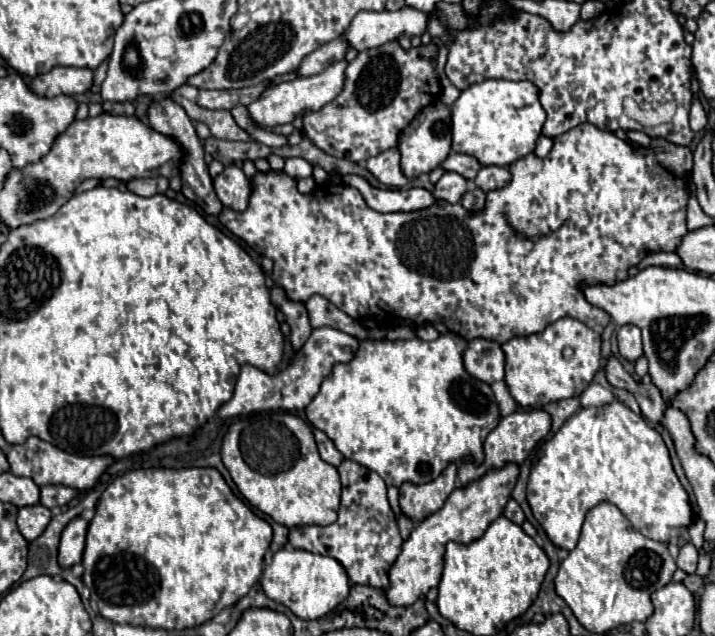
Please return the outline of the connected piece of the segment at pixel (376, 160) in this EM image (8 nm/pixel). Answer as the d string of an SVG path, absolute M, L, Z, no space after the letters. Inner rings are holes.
M397 148L385 150L373 158L367 160L367 170L385 186L395 186L401 188L409 182L409 178L403 176L401 168L399 168L399 152Z

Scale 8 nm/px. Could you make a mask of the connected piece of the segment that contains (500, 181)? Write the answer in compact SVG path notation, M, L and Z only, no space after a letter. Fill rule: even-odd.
M483 166L475 178L475 184L485 190L499 190L511 182L511 172L507 166Z

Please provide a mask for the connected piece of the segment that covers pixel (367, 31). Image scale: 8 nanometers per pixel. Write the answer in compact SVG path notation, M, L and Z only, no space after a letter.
M401 8L397 12L357 12L351 24L345 28L343 38L349 48L357 52L381 46L389 40L397 40L399 34L421 36L425 32L427 14L415 8Z

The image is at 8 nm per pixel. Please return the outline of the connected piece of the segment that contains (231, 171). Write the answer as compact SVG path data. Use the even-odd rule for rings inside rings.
M235 164L227 166L213 180L213 184L215 184L215 192L225 208L231 208L237 212L247 210L249 198L251 198L251 184L239 166L235 166Z

